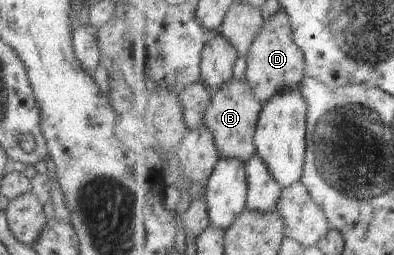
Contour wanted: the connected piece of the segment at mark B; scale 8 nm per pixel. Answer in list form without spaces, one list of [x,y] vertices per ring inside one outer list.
[[[234,78],[232,83],[214,95],[213,104],[207,111],[206,126],[214,134],[221,159],[237,159],[248,165],[259,154],[255,139],[263,108],[246,78]]]

